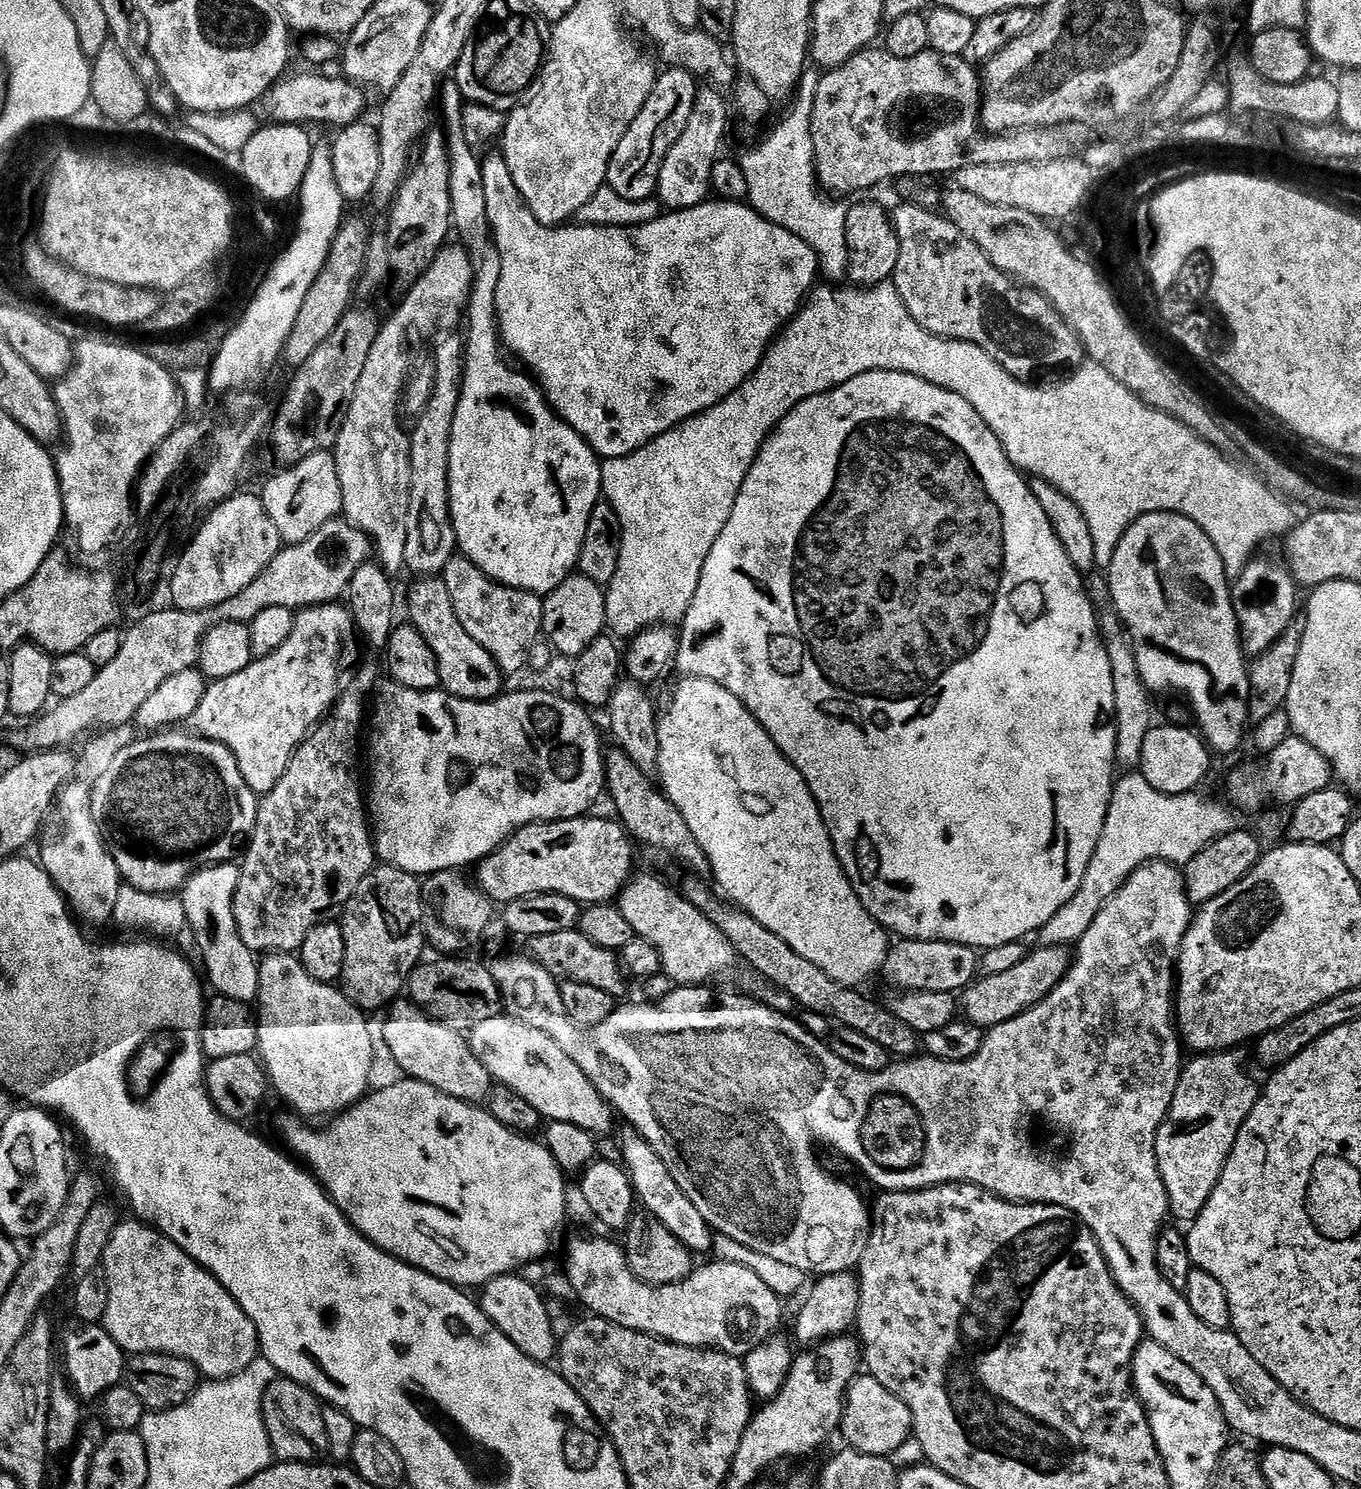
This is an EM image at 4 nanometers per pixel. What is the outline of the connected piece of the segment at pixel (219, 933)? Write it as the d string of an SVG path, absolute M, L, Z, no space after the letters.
M235 863L210 864L196 869L185 881L182 889L184 896L184 916L188 919L188 928L200 947L200 956L204 959L204 968L208 971L208 980L212 984L252 984L259 985L260 965L257 957L240 940L236 930L236 919L234 918L234 894L238 890L240 881L240 869Z

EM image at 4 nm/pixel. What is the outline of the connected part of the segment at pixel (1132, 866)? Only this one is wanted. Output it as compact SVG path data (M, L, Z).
M1128 772L1113 783L1110 806L1098 846L1091 856L1090 865L1083 875L1082 885L1074 898L1062 906L1038 931L1025 936L1025 943L1033 947L1065 947L1073 945L1084 936L1090 922L1097 916L1105 901L1125 883L1131 873L1148 863L1166 863L1183 866L1200 853L1205 844L1212 843L1213 833L1208 833L1212 816L1208 804L1199 794L1189 797L1186 808L1176 808L1177 797L1163 795L1146 781L1139 772Z

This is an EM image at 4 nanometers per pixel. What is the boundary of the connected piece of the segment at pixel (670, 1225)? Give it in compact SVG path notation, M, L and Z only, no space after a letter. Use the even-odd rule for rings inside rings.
M629 1134L621 1142L620 1148L624 1151L622 1167L628 1175L629 1183L632 1184L635 1199L639 1203L640 1200L644 1203L644 1208L648 1211L645 1213L657 1224L670 1230L670 1234L674 1234L674 1238L678 1238L678 1242L684 1244L689 1252L699 1254L699 1252L708 1252L711 1248L713 1251L714 1233L712 1229L698 1214L698 1210L694 1210L690 1198L686 1198L686 1194L682 1194L682 1190L678 1190L678 1184L674 1182L674 1178L670 1178L662 1158L658 1158L658 1154L654 1154L651 1146L635 1134Z

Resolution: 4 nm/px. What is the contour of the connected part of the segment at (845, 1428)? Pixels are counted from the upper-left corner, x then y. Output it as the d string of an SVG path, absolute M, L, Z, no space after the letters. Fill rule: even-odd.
M860 1374L849 1381L838 1430L851 1449L864 1455L889 1457L903 1446L907 1438L909 1440L911 1429L912 1415L909 1408L890 1395L876 1379Z

